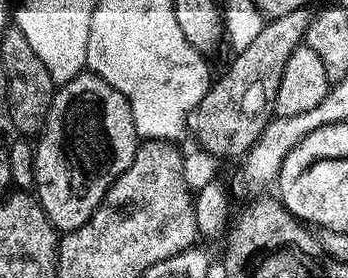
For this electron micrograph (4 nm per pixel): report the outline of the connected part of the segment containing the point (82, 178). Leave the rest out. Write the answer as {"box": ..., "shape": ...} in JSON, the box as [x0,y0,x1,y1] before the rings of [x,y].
{"box":[34,72,138,232],"shape":[[[91,72],[57,89],[38,141],[34,146],[34,193],[60,232],[77,230],[88,223],[112,185],[130,168],[138,149],[134,116],[126,96]]]}

